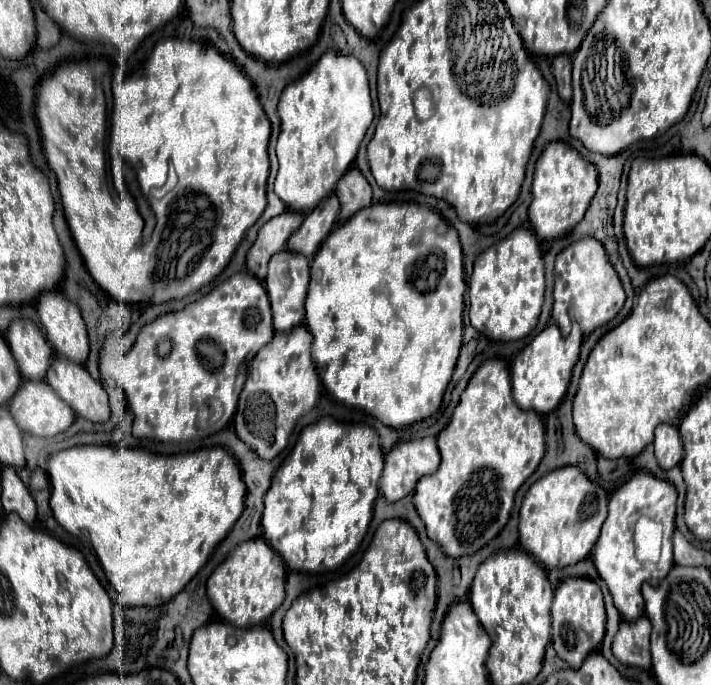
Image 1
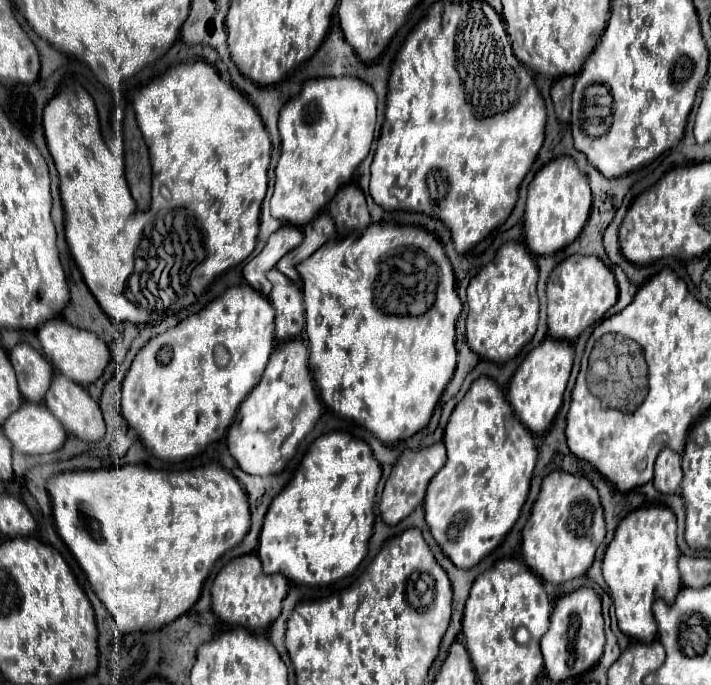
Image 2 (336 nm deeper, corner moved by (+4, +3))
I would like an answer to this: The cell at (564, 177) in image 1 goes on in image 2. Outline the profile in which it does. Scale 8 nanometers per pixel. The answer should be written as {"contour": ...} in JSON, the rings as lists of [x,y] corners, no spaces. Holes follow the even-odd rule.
{"contour":[[[559,156],[545,164],[529,184],[525,206],[525,242],[535,256],[549,256],[571,244],[583,230],[591,210],[591,190],[587,178],[579,172],[577,164],[569,156]]]}

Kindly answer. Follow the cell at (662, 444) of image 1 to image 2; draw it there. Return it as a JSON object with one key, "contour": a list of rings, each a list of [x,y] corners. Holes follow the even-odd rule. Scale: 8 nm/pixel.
{"contour":[[[665,448],[655,462],[655,478],[653,484],[661,494],[677,494],[681,488],[683,468],[681,456],[669,448]]]}

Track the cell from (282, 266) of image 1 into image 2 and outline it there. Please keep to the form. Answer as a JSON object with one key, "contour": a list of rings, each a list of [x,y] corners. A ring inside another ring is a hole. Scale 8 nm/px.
{"contour":[[[271,270],[267,278],[273,284],[269,302],[275,308],[275,336],[277,340],[285,342],[301,334],[305,326],[305,306],[301,298],[301,288],[279,270]]]}

